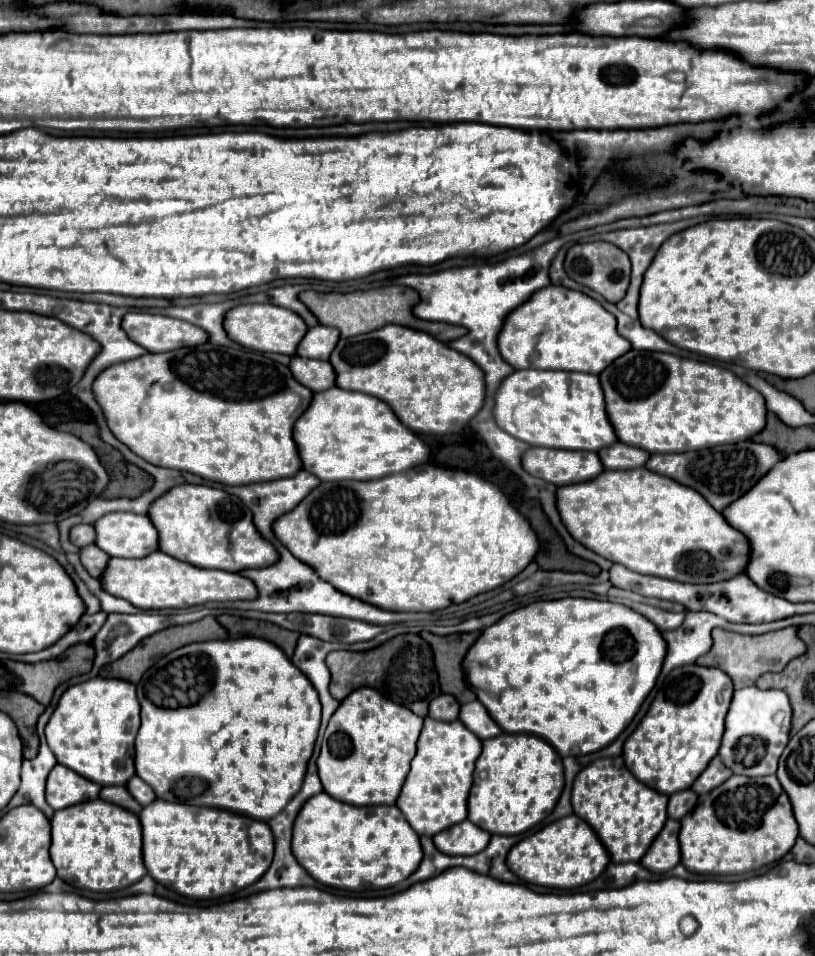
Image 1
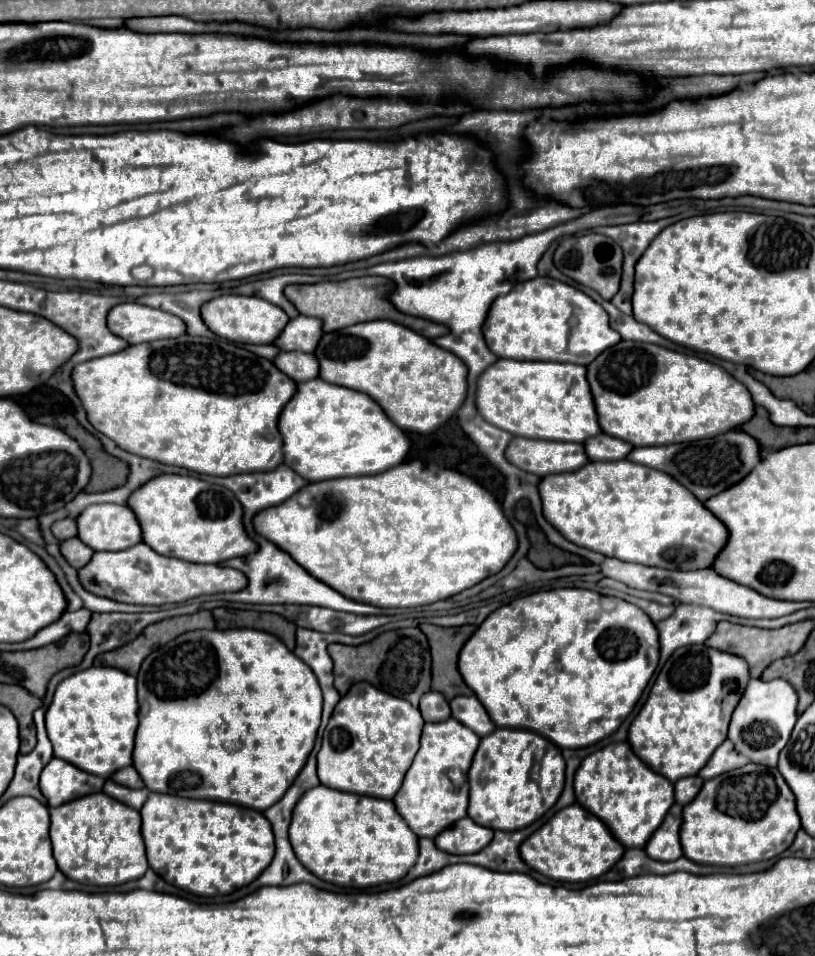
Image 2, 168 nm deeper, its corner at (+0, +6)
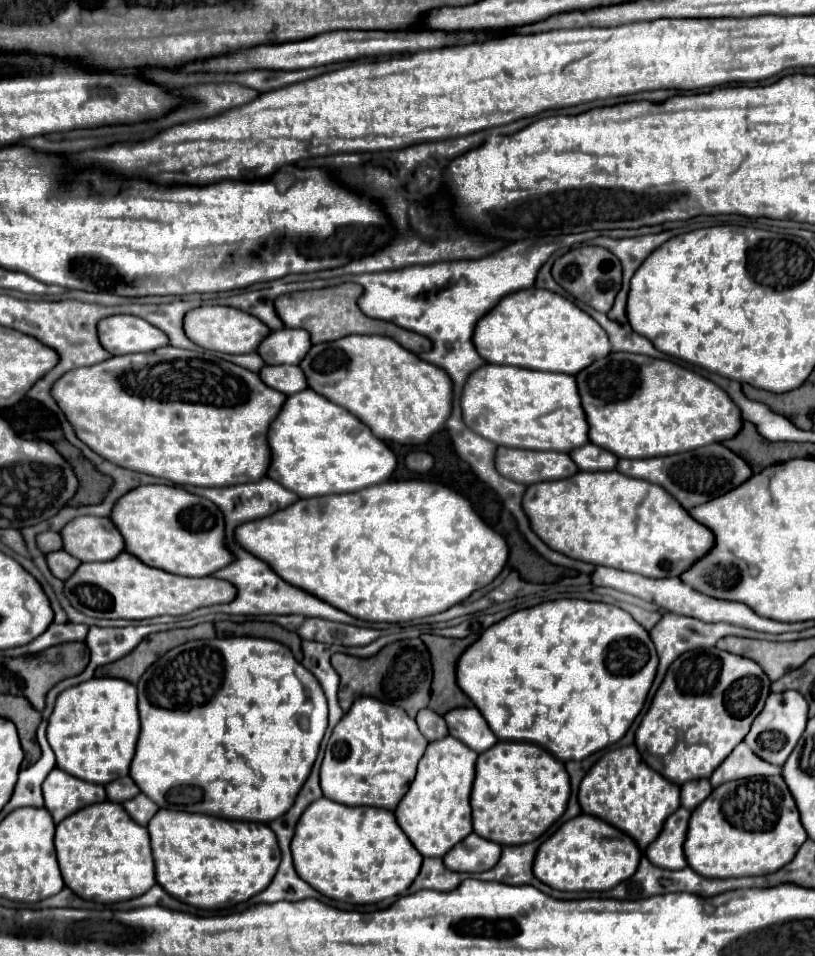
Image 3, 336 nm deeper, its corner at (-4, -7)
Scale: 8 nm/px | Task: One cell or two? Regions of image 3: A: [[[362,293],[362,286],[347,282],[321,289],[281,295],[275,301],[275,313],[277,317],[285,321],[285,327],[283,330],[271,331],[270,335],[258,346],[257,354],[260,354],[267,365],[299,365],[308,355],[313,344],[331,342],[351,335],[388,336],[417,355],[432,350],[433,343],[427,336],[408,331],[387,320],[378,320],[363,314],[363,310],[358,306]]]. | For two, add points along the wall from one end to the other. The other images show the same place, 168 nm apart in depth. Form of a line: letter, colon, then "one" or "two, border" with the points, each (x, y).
A: two, border (285, 327), (305, 329), (313, 343)

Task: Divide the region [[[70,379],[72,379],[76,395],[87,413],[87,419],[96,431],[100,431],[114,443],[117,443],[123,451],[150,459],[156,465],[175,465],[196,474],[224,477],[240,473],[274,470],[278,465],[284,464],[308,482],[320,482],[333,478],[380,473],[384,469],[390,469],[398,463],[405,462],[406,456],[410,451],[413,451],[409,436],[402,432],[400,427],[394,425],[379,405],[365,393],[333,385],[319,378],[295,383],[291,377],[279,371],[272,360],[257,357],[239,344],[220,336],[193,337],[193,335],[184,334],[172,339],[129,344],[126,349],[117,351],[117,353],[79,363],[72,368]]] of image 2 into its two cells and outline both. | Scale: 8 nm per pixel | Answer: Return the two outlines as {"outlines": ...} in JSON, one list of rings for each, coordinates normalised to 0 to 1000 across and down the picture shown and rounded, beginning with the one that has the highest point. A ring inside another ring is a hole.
{"outlines":[[[[226,349],[211,355],[194,355],[193,357],[179,359],[158,360],[155,365],[144,367],[144,369],[126,371],[125,373],[119,373],[119,376],[97,380],[88,385],[86,396],[88,396],[91,409],[98,417],[113,447],[130,455],[140,463],[144,463],[145,468],[151,470],[151,472],[184,480],[191,486],[215,486],[240,496],[275,499],[294,495],[336,492],[341,486],[347,485],[346,457],[340,442],[344,431],[363,411],[364,401],[357,394],[342,388],[334,380],[334,377],[315,373],[308,367],[280,355],[274,355],[270,351],[237,353],[237,350]]],[[[391,395],[383,396],[382,399],[372,399],[369,401],[364,401],[363,411],[361,411],[358,417],[351,422],[351,425],[348,428],[346,428],[346,431],[344,431],[340,447],[344,452],[344,456],[346,457],[347,485],[356,488],[358,493],[362,493],[364,497],[368,497],[368,499],[378,502],[378,504],[393,504],[409,500],[456,497],[456,495],[466,495],[470,494],[471,491],[479,491],[485,488],[485,486],[488,486],[488,484],[497,483],[498,477],[503,472],[507,472],[502,456],[499,456],[497,452],[493,452],[491,447],[487,447],[483,445],[483,442],[481,442],[481,440],[479,440],[479,438],[476,438],[471,430],[466,428],[465,424],[460,422],[456,416],[452,415],[452,413],[444,411],[443,409],[436,409],[434,407],[409,403],[407,401],[401,401],[401,399]]]]}

